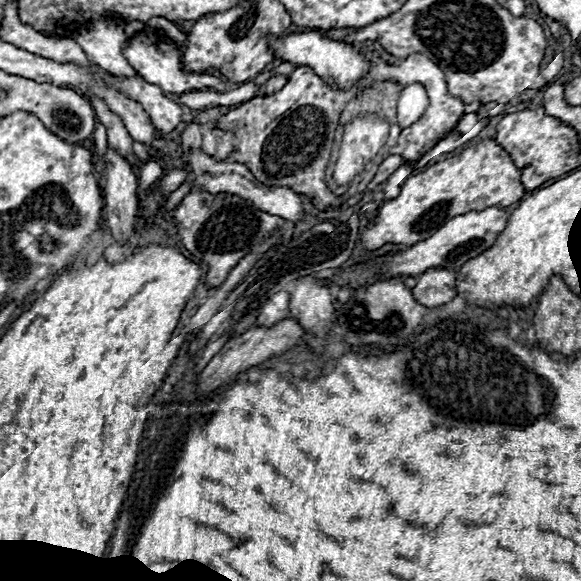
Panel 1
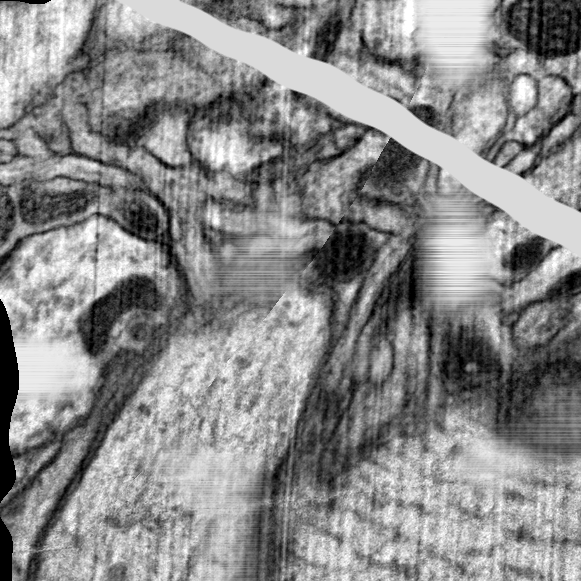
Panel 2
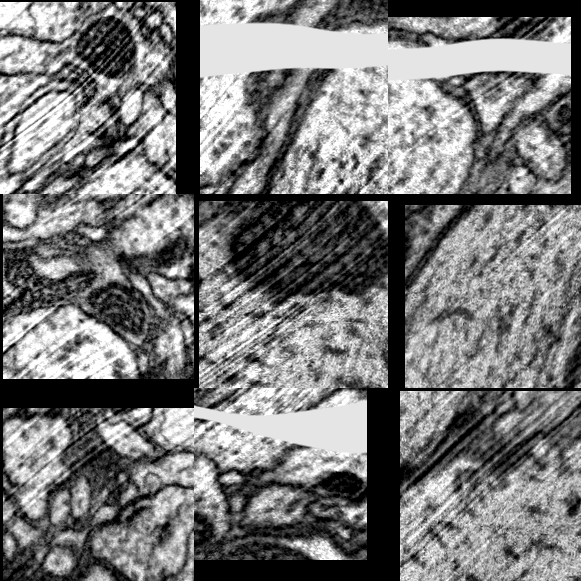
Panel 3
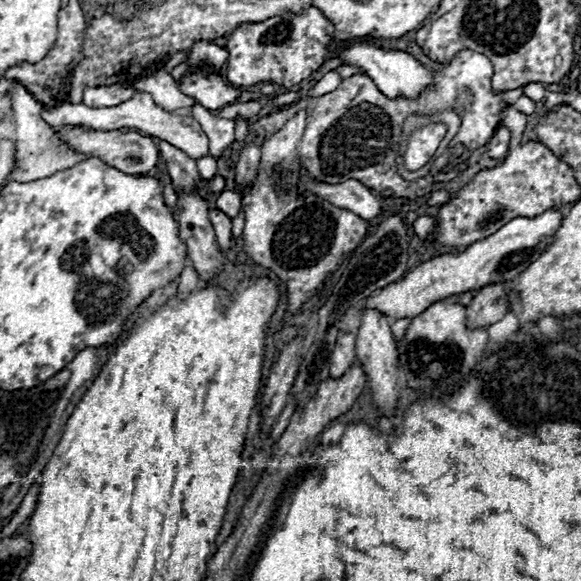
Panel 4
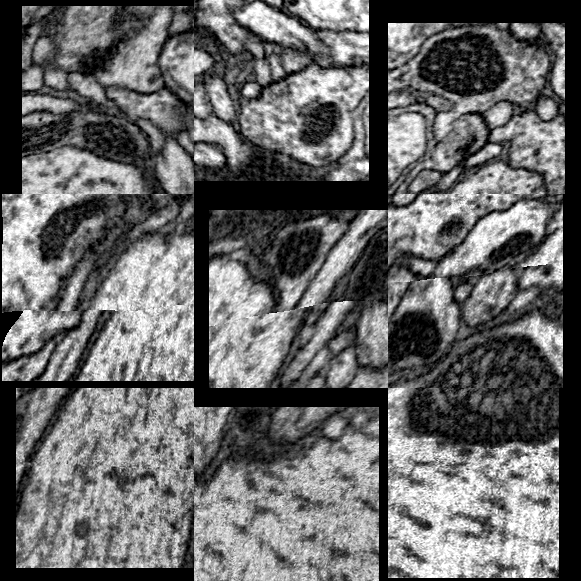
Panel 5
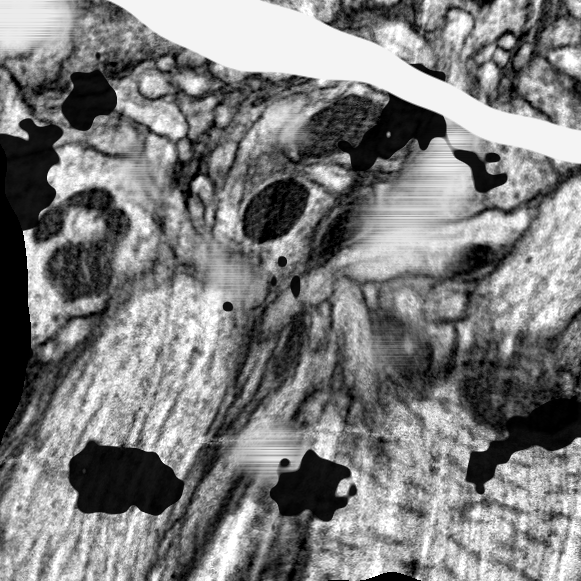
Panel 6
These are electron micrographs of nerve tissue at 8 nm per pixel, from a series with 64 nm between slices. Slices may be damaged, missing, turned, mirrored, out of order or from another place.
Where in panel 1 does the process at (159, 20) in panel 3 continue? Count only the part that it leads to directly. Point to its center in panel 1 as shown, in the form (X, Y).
(516, 6)

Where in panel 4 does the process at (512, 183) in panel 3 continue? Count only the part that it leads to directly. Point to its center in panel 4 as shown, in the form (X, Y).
(345, 352)

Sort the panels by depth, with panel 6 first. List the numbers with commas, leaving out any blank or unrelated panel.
6, 4, 1, 2, 5, 3

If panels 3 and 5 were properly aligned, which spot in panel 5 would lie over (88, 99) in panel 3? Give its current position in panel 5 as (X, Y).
(442, 114)

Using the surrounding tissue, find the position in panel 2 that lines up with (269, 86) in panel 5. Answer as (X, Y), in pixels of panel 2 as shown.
(335, 159)

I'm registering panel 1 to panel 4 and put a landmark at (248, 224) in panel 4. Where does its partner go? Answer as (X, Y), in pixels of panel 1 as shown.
(176, 212)

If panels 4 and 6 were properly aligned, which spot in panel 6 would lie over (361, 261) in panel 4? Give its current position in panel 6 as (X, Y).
(329, 224)

